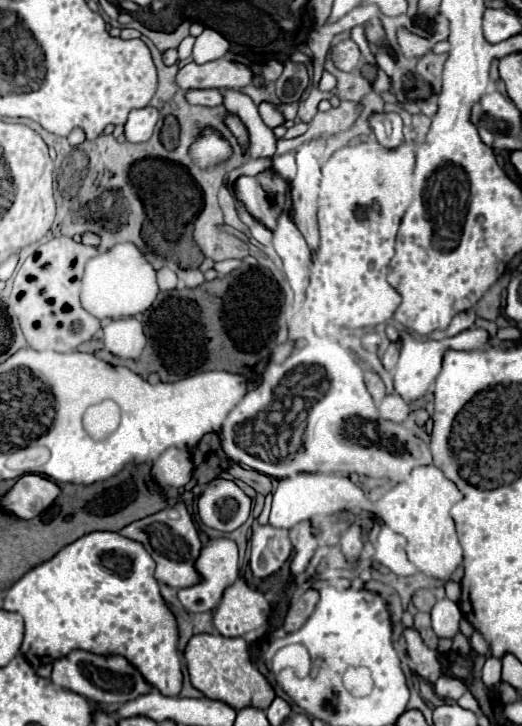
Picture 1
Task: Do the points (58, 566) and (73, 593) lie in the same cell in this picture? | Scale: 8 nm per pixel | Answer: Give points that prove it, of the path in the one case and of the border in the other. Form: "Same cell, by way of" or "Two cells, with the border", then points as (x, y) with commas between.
Same cell, by way of (67, 580)

